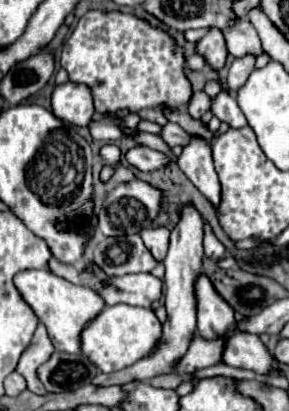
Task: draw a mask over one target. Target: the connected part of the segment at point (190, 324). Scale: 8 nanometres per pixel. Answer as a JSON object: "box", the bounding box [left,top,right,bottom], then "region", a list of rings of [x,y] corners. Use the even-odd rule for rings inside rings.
{"box":[92,203,204,387],"region":[[[186,203],[182,207],[178,225],[170,233],[170,249],[168,249],[168,255],[164,259],[164,267],[166,267],[164,305],[166,305],[166,311],[168,311],[168,319],[164,323],[162,343],[160,343],[160,347],[156,349],[156,353],[152,357],[144,357],[144,359],[136,361],[134,365],[130,365],[126,369],[120,369],[118,373],[98,373],[94,377],[94,381],[92,381],[96,387],[122,385],[122,383],[128,383],[128,381],[134,381],[134,379],[146,381],[146,379],[152,379],[156,375],[170,373],[174,363],[186,353],[186,349],[188,349],[188,345],[190,345],[190,341],[194,337],[194,331],[196,331],[194,281],[196,281],[196,277],[200,275],[200,269],[202,269],[202,255],[204,255],[204,251],[202,251],[202,235],[204,235],[204,231],[202,231],[202,217],[194,209],[192,203]]]}

